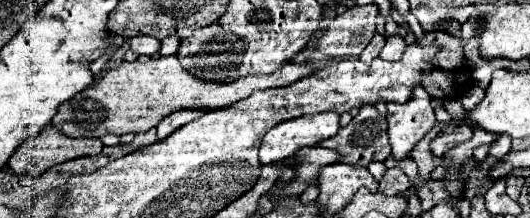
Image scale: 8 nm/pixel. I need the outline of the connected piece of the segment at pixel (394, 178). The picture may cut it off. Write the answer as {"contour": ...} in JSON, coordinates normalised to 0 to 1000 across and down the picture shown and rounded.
{"contour":[[[736,771],[721,807],[713,881],[725,890],[725,899],[751,899],[751,890],[766,881],[770,862],[774,862],[774,835],[770,835],[766,798],[755,771]]]}

